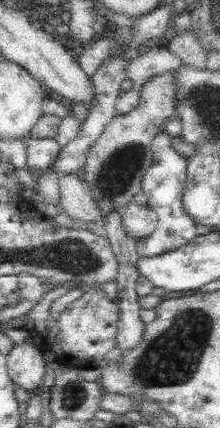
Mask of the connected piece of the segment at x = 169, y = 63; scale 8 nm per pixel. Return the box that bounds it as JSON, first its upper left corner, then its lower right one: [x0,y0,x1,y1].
[127,47,184,90]

